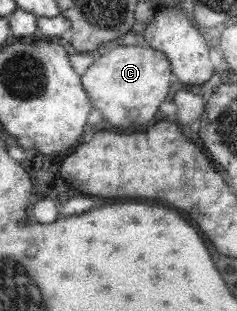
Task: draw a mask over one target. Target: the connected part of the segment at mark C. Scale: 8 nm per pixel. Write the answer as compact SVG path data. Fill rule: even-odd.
M139 43L135 47L117 46L105 51L101 57L94 55L93 65L87 68L85 75L80 76L80 80L85 83L85 91L89 91L89 99L93 99L93 107L101 111L105 121L119 127L129 127L143 125L155 115L161 101L167 97L171 70L164 52Z

